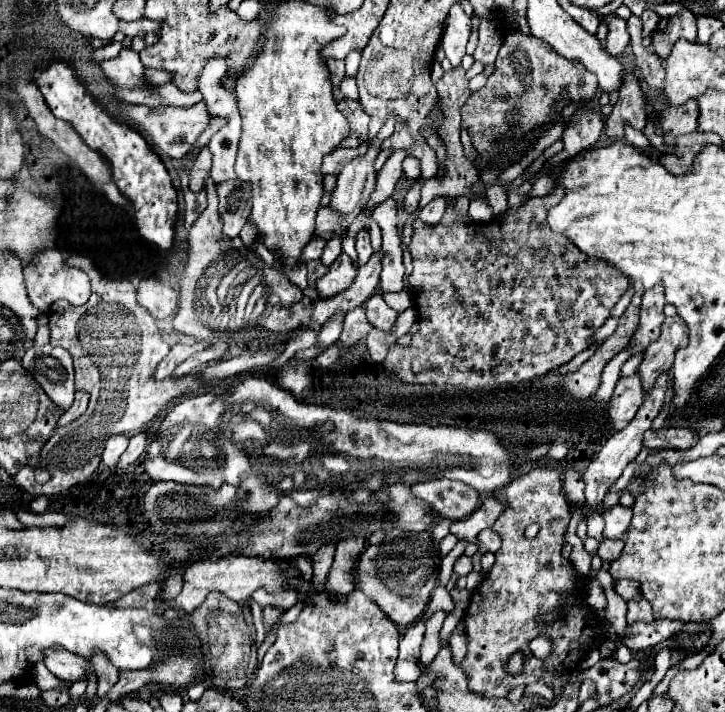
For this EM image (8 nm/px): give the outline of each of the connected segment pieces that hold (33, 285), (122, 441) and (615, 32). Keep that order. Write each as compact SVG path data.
M47 246L47 250L43 250L43 254L39 254L39 258L35 258L35 262L31 262L23 268L23 274L25 274L25 282L27 282L29 300L39 312L47 312L49 306L61 298L69 300L73 306L83 306L89 300L89 288L91 288L89 276L79 268L67 266L63 254L55 246Z
M123 434L111 436L105 444L105 450L103 450L103 464L115 466L115 462L119 460L119 456L123 454L125 448L127 448L127 436L123 436Z
M607 14L603 18L603 22L607 24L609 28L609 34L607 34L607 52L611 56L619 56L623 54L625 46L629 44L629 32L627 32L627 22L615 14Z

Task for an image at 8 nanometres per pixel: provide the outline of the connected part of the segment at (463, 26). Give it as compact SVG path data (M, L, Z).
M461 4L451 6L441 44L443 44L445 54L453 68L461 66L461 60L465 56L465 46L469 40L469 32L471 32L471 18L463 12Z

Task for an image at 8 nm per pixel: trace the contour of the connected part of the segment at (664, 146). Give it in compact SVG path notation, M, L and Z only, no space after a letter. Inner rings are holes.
M687 100L683 106L667 106L647 118L643 134L659 152L671 152L673 138L697 130L697 106L695 100ZM661 128L661 134L655 130Z

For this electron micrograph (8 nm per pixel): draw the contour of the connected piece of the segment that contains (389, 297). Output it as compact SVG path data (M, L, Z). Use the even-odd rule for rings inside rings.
M401 290L401 292L383 292L381 296L397 312L403 312L403 310L407 310L411 306L411 294L407 290Z

